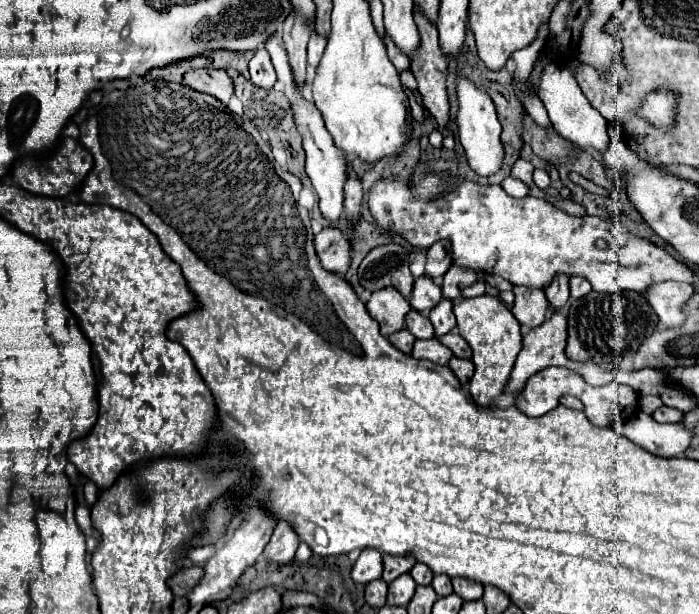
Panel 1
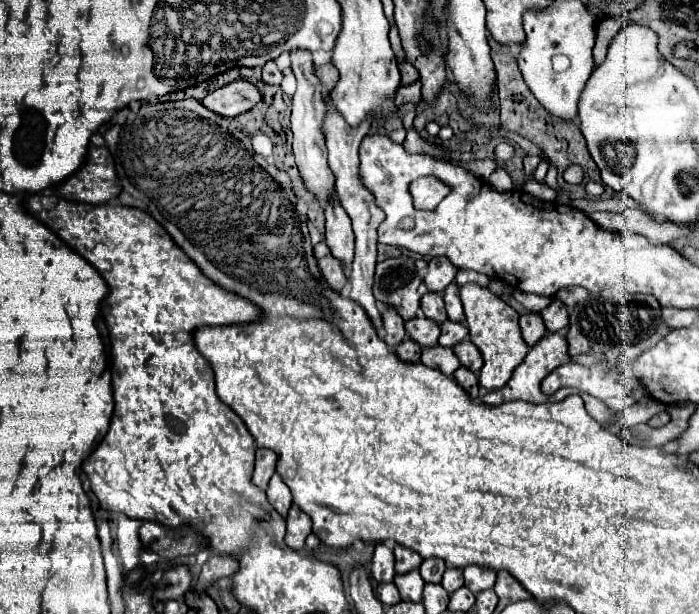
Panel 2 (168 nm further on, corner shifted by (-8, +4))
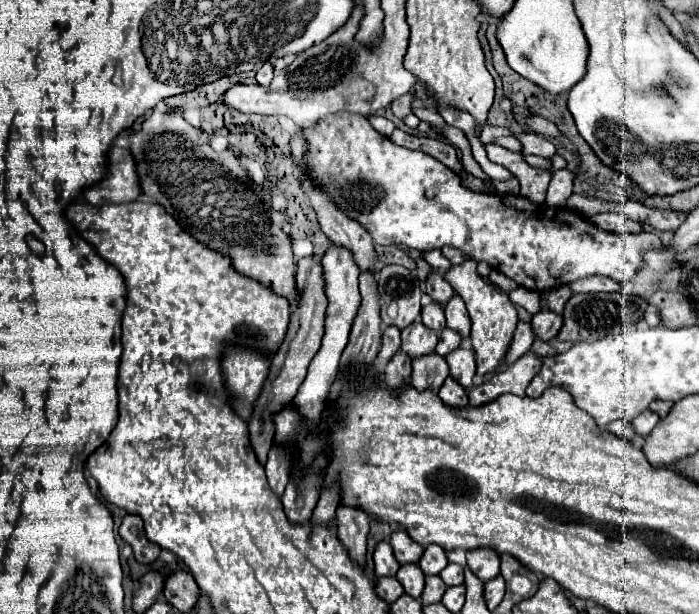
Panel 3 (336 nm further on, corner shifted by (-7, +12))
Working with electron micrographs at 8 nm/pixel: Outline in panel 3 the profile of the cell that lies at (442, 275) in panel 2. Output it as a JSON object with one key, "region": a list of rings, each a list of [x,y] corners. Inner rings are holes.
{"region":[[[430,270],[428,278],[426,278],[426,292],[438,304],[446,304],[450,300],[450,296],[454,294],[452,286],[444,280],[442,272],[438,272],[438,270]]]}

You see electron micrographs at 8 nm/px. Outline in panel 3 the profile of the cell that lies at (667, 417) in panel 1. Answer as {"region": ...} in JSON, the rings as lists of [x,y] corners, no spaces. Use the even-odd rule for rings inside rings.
{"region":[[[644,410],[640,416],[636,416],[636,418],[630,422],[630,426],[632,426],[638,434],[646,436],[646,434],[650,434],[650,432],[654,430],[654,426],[658,424],[658,420],[660,420],[660,416],[658,416],[656,412]]]}

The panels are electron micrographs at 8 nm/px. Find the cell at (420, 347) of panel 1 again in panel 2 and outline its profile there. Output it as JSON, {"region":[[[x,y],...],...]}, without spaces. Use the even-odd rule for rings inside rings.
{"region":[[[441,346],[423,348],[421,362],[429,368],[435,368],[435,370],[443,372],[445,376],[453,376],[453,372],[459,368],[459,360],[455,358],[453,350],[451,348],[441,348]]]}

